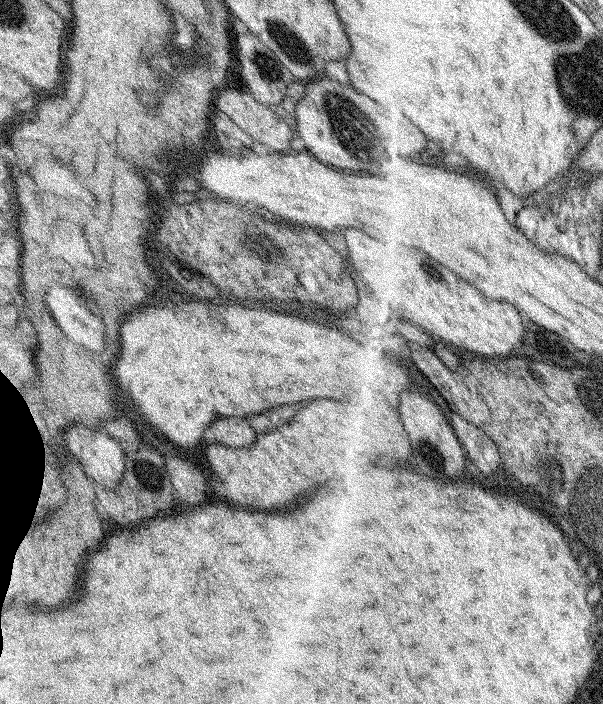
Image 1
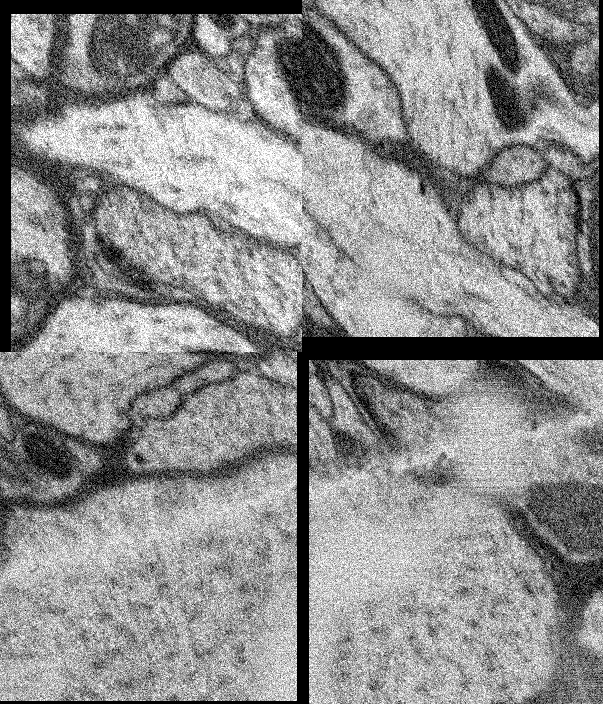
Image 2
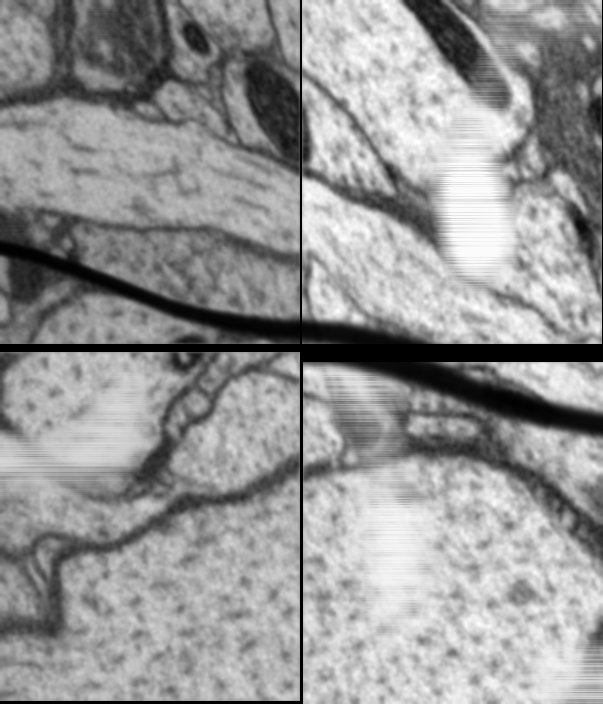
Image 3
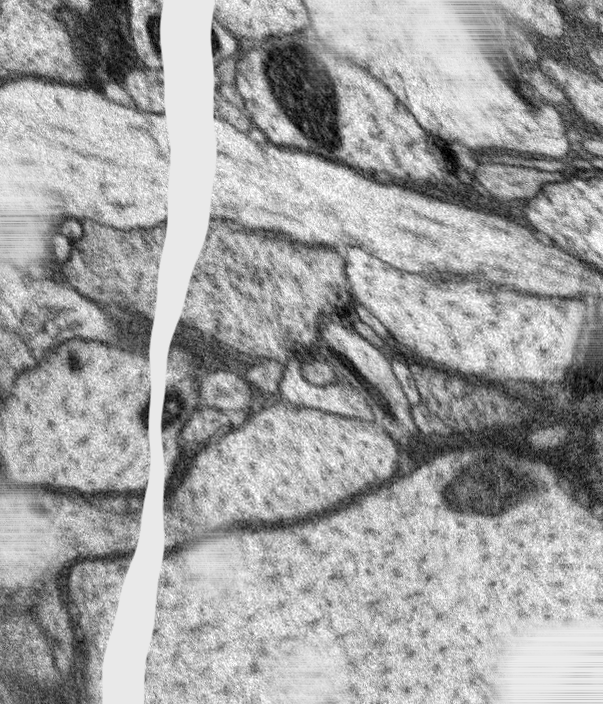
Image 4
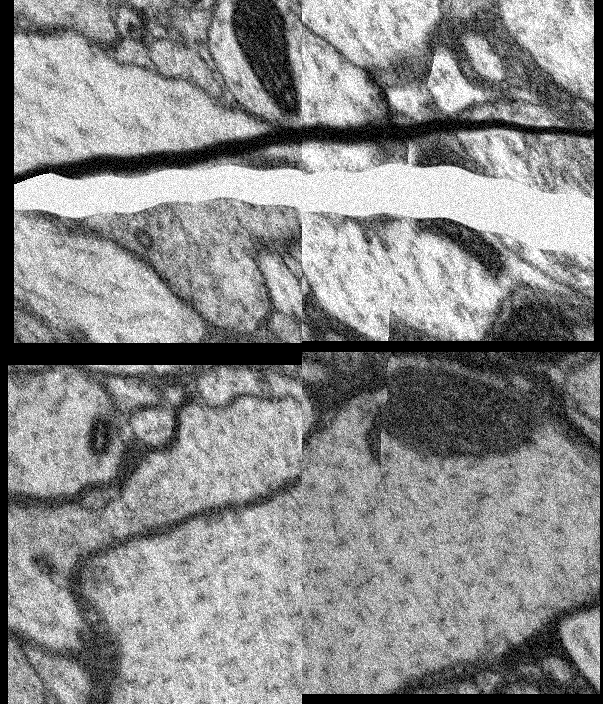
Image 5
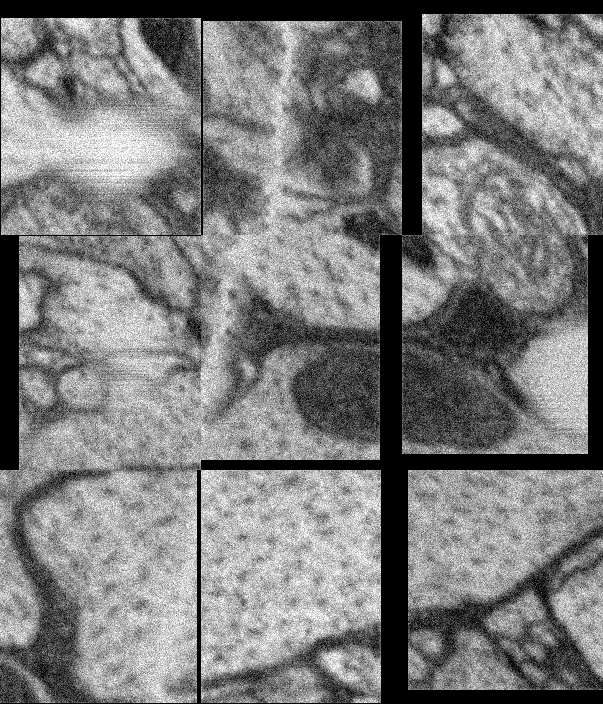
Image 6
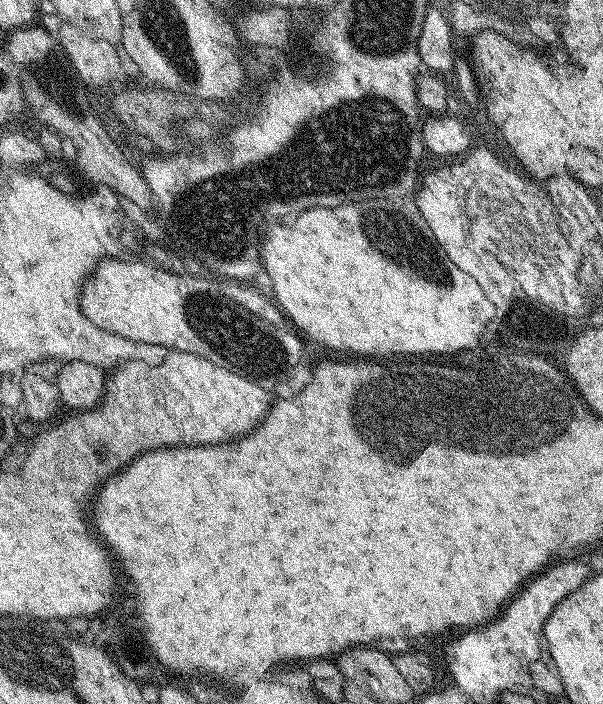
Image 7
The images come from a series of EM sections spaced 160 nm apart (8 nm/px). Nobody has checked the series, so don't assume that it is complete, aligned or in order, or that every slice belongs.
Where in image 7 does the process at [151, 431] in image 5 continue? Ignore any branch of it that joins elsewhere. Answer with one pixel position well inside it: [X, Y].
[82, 386]

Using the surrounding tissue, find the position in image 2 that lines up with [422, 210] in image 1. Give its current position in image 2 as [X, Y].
[384, 226]

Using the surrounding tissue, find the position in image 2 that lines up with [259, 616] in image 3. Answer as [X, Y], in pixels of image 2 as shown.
[231, 590]

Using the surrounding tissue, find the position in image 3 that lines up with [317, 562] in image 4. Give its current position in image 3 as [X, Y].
[276, 527]

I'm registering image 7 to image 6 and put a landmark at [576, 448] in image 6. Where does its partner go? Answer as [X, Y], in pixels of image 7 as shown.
[602, 452]

